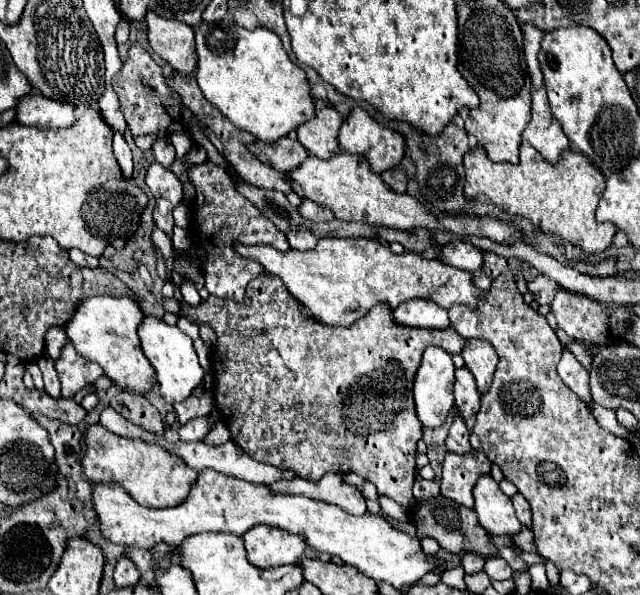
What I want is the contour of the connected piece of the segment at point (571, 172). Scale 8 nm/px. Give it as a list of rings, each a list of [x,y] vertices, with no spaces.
[[[521,142],[519,164],[497,164],[497,162],[491,162],[489,156],[485,156],[485,150],[481,146],[477,146],[463,156],[463,164],[465,164],[465,174],[467,174],[465,178],[467,198],[477,198],[477,194],[485,194],[489,200],[493,200],[497,206],[505,208],[507,212],[529,218],[533,224],[539,224],[545,232],[559,234],[571,244],[583,248],[585,252],[601,252],[613,242],[617,228],[613,224],[599,224],[595,220],[595,208],[601,198],[601,192],[605,190],[605,178],[599,168],[593,168],[593,164],[589,164],[589,160],[581,156],[581,152],[565,150],[561,152],[561,160],[557,164],[549,164],[531,144]]]

